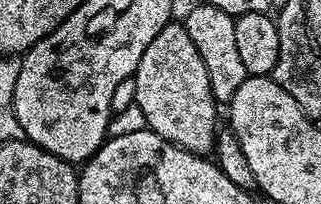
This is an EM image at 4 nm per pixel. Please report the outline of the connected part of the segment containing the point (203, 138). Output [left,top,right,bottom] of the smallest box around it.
[135,23,219,155]

